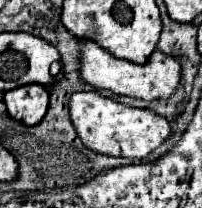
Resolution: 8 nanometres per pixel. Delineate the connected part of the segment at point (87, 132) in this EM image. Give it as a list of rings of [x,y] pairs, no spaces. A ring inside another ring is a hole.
[[[76,92],[70,100],[70,118],[72,124],[82,138],[82,142],[108,156],[124,156],[124,158],[146,158],[150,152],[154,152],[168,136],[172,134],[170,122],[144,108],[132,108],[124,106],[112,98],[106,98],[98,92]]]

